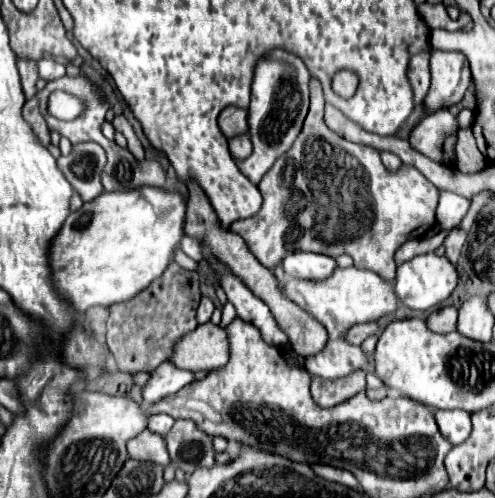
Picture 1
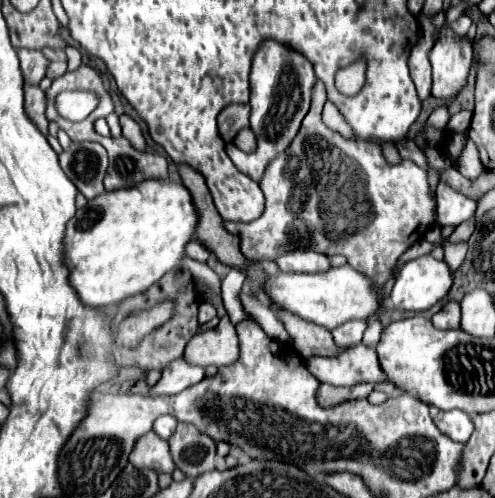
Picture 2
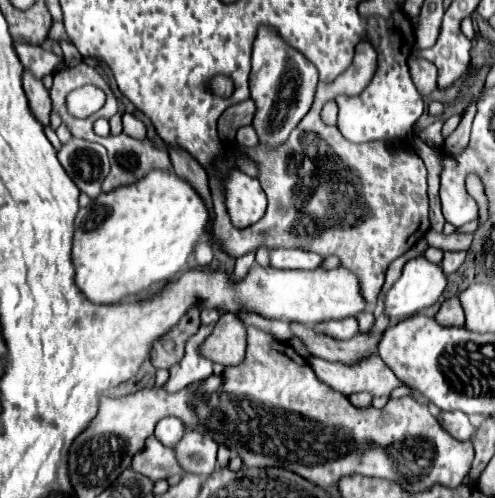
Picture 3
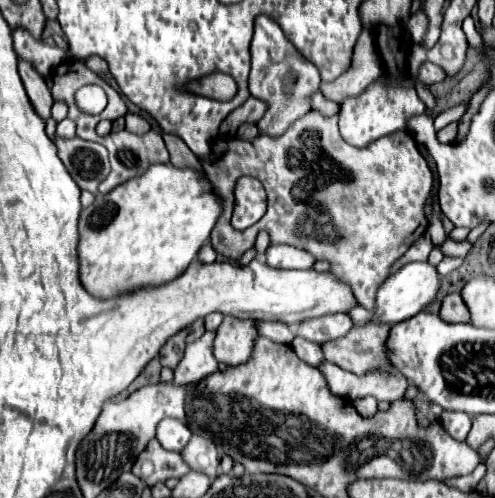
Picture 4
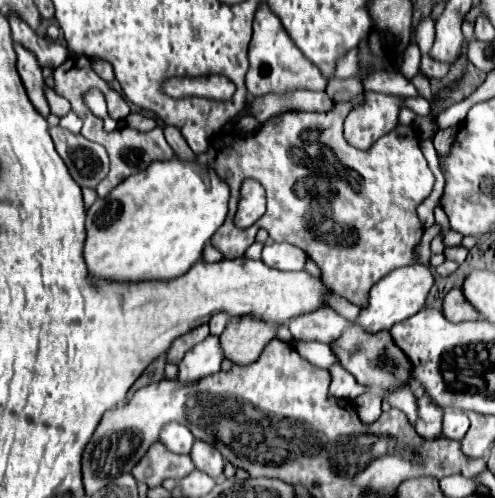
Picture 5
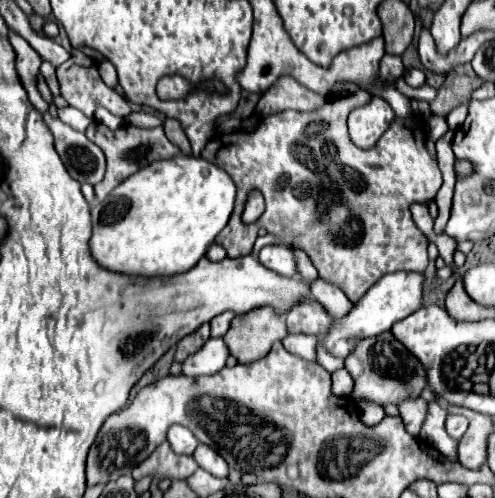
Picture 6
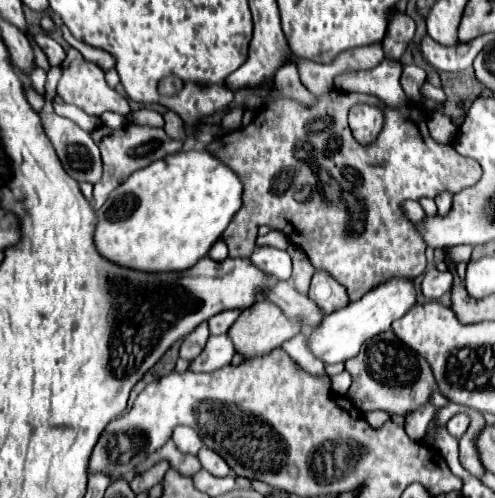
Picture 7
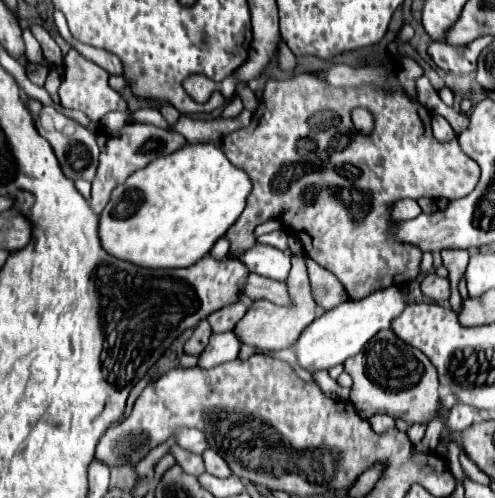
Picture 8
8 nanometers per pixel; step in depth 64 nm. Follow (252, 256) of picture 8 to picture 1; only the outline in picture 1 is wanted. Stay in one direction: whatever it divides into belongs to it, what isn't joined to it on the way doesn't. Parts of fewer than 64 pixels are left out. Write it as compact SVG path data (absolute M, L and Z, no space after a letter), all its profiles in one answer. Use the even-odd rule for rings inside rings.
M294 252L288 254L282 260L284 272L294 278L310 278L310 280L322 280L324 276L332 274L336 268L334 258L316 254L316 252Z

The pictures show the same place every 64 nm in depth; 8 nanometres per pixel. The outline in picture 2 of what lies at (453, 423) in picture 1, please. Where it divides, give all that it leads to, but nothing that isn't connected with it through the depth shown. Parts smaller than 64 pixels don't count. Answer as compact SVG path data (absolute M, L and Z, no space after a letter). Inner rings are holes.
M462 410L438 412L438 416L434 420L436 420L436 426L456 442L468 442L474 432L474 424L472 424L470 416Z

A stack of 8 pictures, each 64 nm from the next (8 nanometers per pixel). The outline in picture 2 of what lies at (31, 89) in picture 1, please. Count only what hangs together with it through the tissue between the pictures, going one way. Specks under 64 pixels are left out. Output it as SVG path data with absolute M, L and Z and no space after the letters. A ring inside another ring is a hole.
M20 48L18 50L18 58L20 58L20 68L22 68L22 74L24 74L26 82L38 84L46 76L50 60L40 50Z

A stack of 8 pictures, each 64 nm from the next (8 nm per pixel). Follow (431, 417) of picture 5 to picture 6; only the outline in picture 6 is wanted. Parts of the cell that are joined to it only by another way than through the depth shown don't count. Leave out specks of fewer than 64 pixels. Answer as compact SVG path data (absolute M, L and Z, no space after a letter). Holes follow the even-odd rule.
M430 402L428 420L424 422L420 438L430 442L434 448L438 448L448 460L456 462L456 458L458 458L458 442L448 436L446 428L444 428L444 420L446 420L446 410L438 402Z

